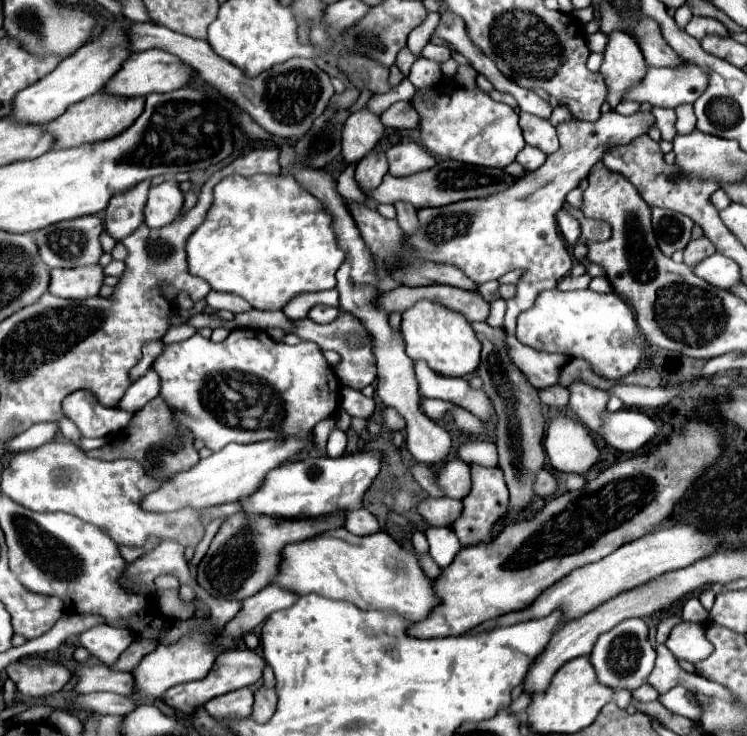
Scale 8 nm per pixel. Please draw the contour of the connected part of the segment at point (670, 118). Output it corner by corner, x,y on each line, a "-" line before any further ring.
653,107
652,113
656,118
656,125
661,132
661,139
671,142
677,135
677,131
675,128
675,109
663,109

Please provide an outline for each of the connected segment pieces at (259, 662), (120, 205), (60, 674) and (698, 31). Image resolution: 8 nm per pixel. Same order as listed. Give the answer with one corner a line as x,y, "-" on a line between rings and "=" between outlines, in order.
250,649
224,651
224,653
220,653
220,655
216,657
214,667
210,669
210,673
208,673
204,679
198,679
198,681
192,681
192,683
182,683
182,685
172,687
170,691
164,693
164,703
170,705
172,709
180,711
180,713
190,715
192,711
196,711
198,707
204,707
210,699
214,699
214,697
218,697
218,695
236,691
236,689
240,689
240,687
254,685
254,683
262,677
264,665
266,665
266,661
264,661
262,655
256,653
256,651
250,651
=
140,181
136,187
112,195
106,207
106,231
116,239
124,239
130,235
144,219
142,209
148,197
150,181
=
14,661
6,667
6,673
16,683
18,691
28,697
56,693
70,681
70,671
52,661
44,665
26,665
22,661
=
694,15
690,19
690,23
686,25
684,29
688,35
696,37
696,39
702,39
704,35
708,33
720,33
720,35
728,35
728,29
718,21
718,19
712,19
712,17
700,17
700,15

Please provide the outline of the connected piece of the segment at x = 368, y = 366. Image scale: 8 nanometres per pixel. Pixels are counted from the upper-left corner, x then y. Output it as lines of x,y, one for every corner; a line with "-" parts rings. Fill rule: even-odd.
340,313
338,319
334,319
332,323
326,323
326,325
318,325
318,323
310,321
308,317
300,319
300,321
296,321
296,335
302,339
318,343
320,349
332,349
342,357
342,361
334,367
334,371
344,385
350,385
354,389
362,389
362,387
374,383
376,361
372,355
372,339
370,339
368,331
364,329
364,325
354,315

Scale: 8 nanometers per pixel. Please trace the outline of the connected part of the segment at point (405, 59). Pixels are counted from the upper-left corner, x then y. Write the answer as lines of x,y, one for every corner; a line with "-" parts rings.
404,47
404,51
402,51
402,53
398,55
398,59
396,59
396,65
398,65
398,69
400,69
404,75
408,75
414,61
416,61
416,57
410,53
408,47

